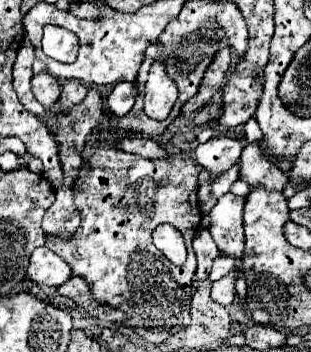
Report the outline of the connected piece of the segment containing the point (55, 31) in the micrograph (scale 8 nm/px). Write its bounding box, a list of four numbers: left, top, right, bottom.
[43,26,79,64]

